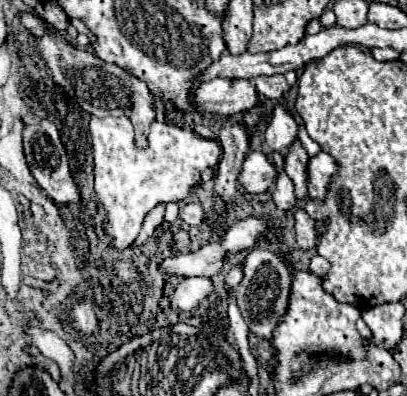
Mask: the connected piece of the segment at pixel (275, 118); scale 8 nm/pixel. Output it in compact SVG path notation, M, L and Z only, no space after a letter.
M278 103L268 119L268 127L266 127L266 143L272 151L280 153L282 157L288 155L290 145L298 139L298 125L294 121L294 117L286 111L286 107L282 103Z

